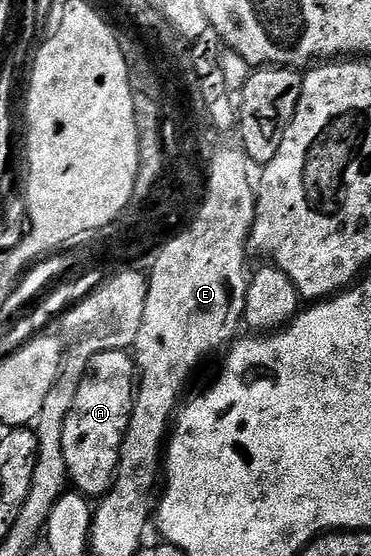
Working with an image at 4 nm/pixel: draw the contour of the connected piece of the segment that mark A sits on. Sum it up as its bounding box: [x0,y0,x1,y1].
[62,351,137,497]

